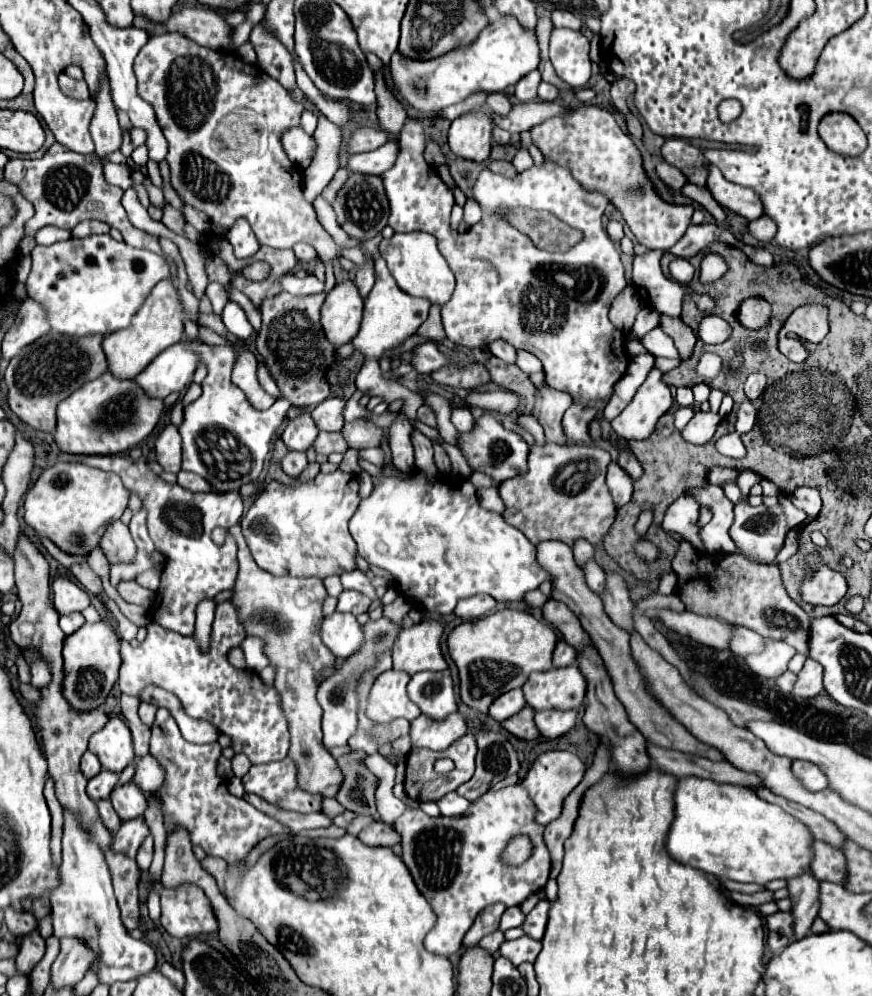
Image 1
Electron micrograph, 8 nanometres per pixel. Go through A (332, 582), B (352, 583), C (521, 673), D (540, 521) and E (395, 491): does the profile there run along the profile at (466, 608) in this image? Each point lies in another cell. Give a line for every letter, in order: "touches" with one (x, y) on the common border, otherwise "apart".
A: apart
B: apart
C: touches (487, 613)
D: apart
E: touches (475, 595)

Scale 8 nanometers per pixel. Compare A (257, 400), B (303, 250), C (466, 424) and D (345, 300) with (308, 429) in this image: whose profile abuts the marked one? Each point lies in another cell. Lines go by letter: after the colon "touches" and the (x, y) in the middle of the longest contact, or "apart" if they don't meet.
A: apart
B: apart
C: apart
D: apart

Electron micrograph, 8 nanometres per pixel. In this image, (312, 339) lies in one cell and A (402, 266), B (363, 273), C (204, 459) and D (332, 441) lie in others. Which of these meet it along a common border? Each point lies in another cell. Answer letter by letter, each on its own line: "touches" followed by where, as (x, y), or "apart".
A: apart
B: apart
C: touches (287, 400)
D: apart

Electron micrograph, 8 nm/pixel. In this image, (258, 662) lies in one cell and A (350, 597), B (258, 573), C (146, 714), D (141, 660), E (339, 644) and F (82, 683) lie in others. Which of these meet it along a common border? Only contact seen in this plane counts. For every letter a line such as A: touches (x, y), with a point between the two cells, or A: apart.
A: apart
B: touches (262, 648)
C: apart
D: touches (251, 670)
E: apart
F: apart

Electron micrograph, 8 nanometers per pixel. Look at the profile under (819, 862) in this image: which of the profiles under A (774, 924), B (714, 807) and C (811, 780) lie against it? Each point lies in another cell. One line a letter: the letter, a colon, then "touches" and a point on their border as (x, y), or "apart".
A: apart
B: touches (813, 855)
C: apart

